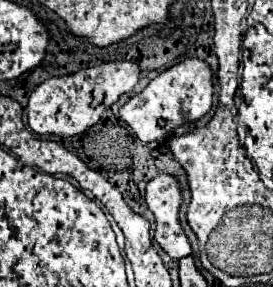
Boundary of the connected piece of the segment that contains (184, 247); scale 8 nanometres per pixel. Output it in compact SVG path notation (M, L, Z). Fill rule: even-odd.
M159 173L147 183L147 205L155 215L155 241L171 255L171 259L181 259L191 255L191 243L179 223L179 209L183 203L183 193L179 181L169 173Z

